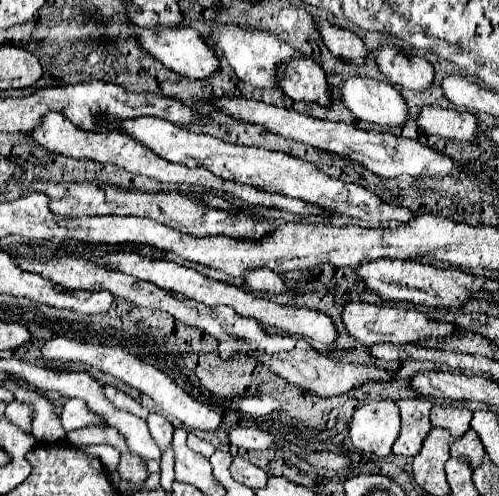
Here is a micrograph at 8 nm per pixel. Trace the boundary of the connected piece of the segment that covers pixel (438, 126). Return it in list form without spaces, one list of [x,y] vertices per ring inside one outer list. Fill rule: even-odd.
[[[422,106],[416,118],[416,124],[428,132],[452,140],[474,140],[476,136],[476,118],[470,112],[458,112],[438,106]]]

